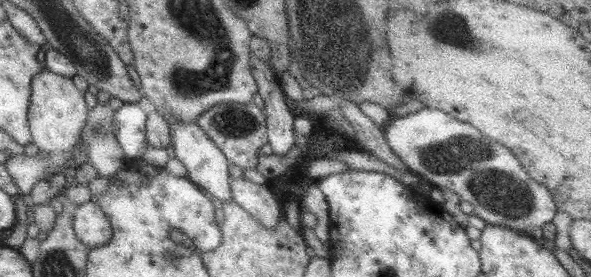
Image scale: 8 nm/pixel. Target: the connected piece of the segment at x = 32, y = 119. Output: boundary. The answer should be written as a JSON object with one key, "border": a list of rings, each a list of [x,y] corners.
{"border":[[[45,69],[37,71],[31,79],[30,103],[27,109],[27,121],[31,143],[45,153],[63,153],[71,151],[77,145],[81,125],[87,115],[87,105],[83,94],[74,86],[72,78],[66,78]]]}

